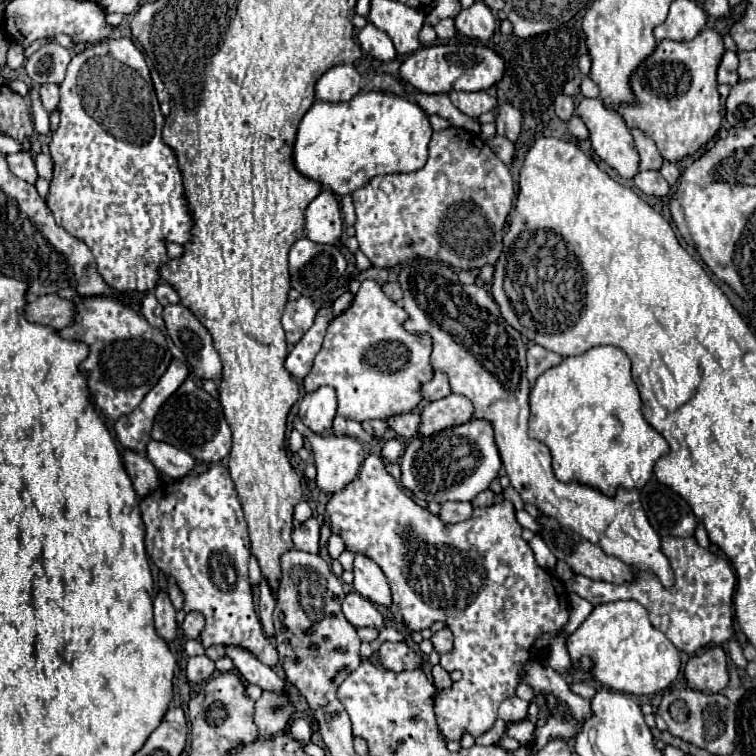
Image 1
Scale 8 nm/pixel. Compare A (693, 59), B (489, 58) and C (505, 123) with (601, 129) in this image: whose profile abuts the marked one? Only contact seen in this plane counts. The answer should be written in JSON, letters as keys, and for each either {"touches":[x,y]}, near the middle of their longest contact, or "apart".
{"A":{"touches":[623,119]},"B":"apart","C":"apart"}

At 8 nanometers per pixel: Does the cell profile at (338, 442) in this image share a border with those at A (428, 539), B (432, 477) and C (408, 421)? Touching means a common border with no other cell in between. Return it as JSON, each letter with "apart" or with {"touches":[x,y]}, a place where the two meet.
{"A":{"touches":[353,478]},"B":"apart","C":"apart"}

